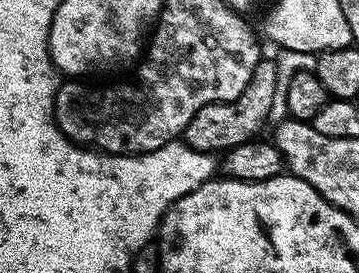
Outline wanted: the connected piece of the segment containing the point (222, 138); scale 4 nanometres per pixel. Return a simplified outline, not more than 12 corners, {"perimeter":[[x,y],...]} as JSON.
{"perimeter":[[256,64],[231,102],[208,104],[184,141],[217,155],[255,141],[280,97],[278,70]]}

